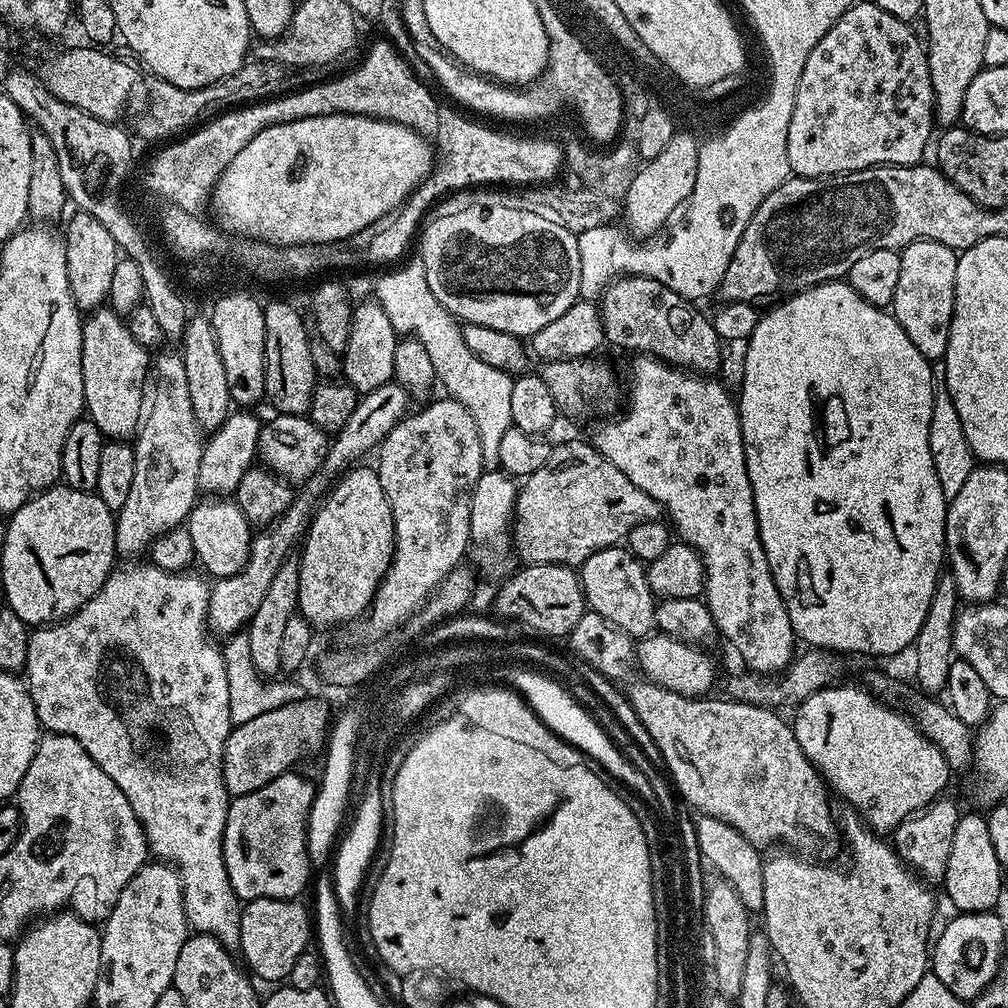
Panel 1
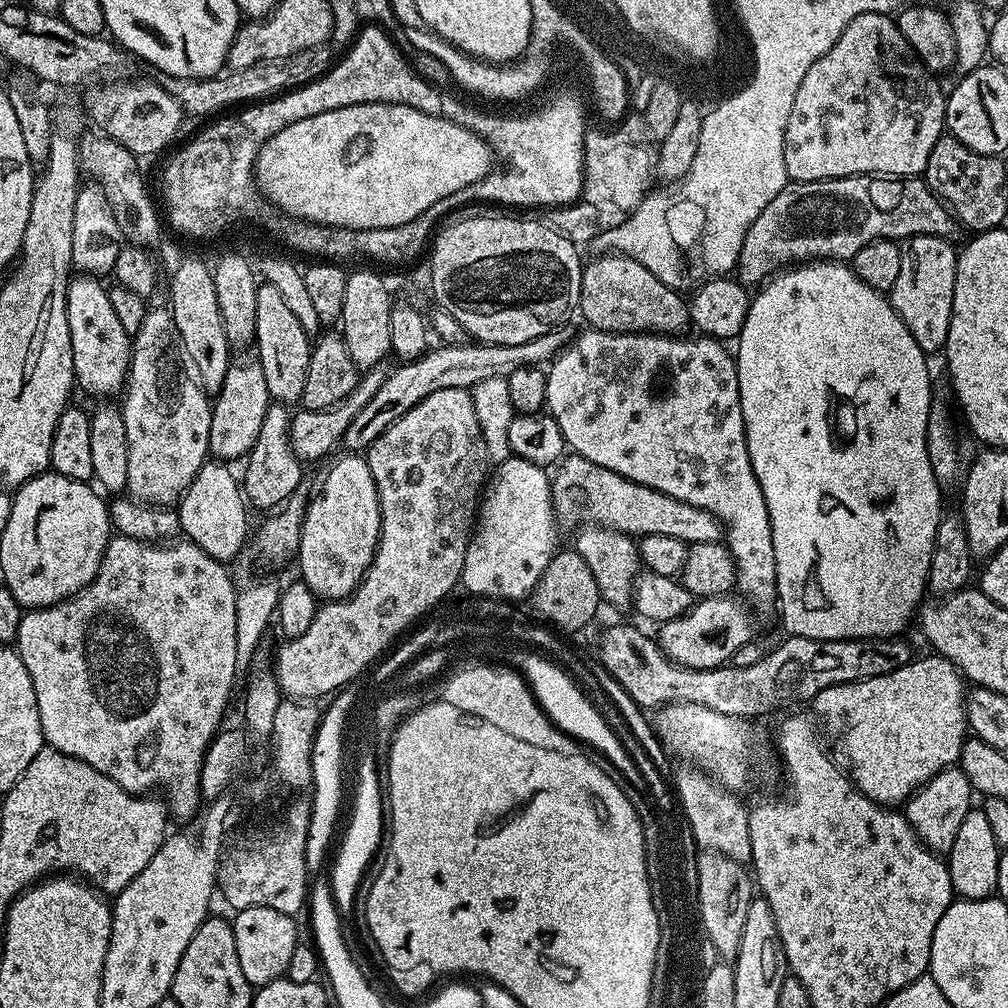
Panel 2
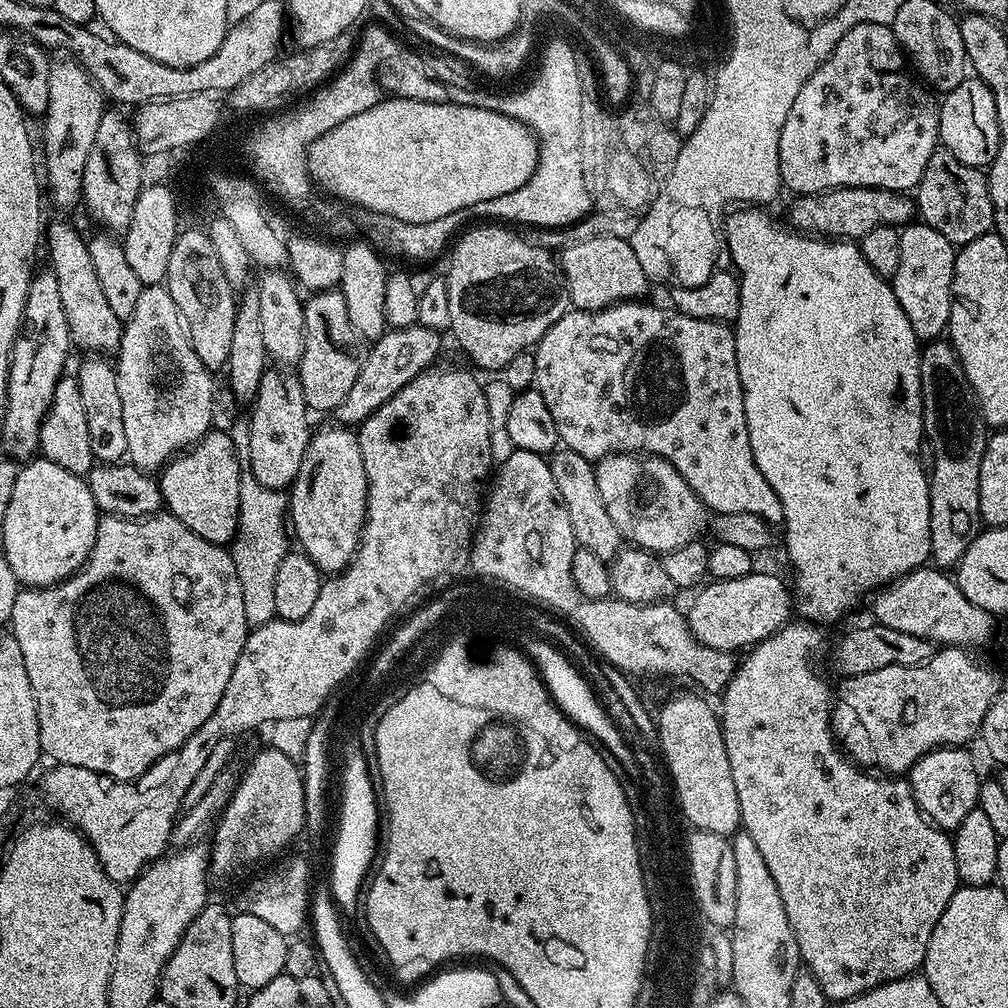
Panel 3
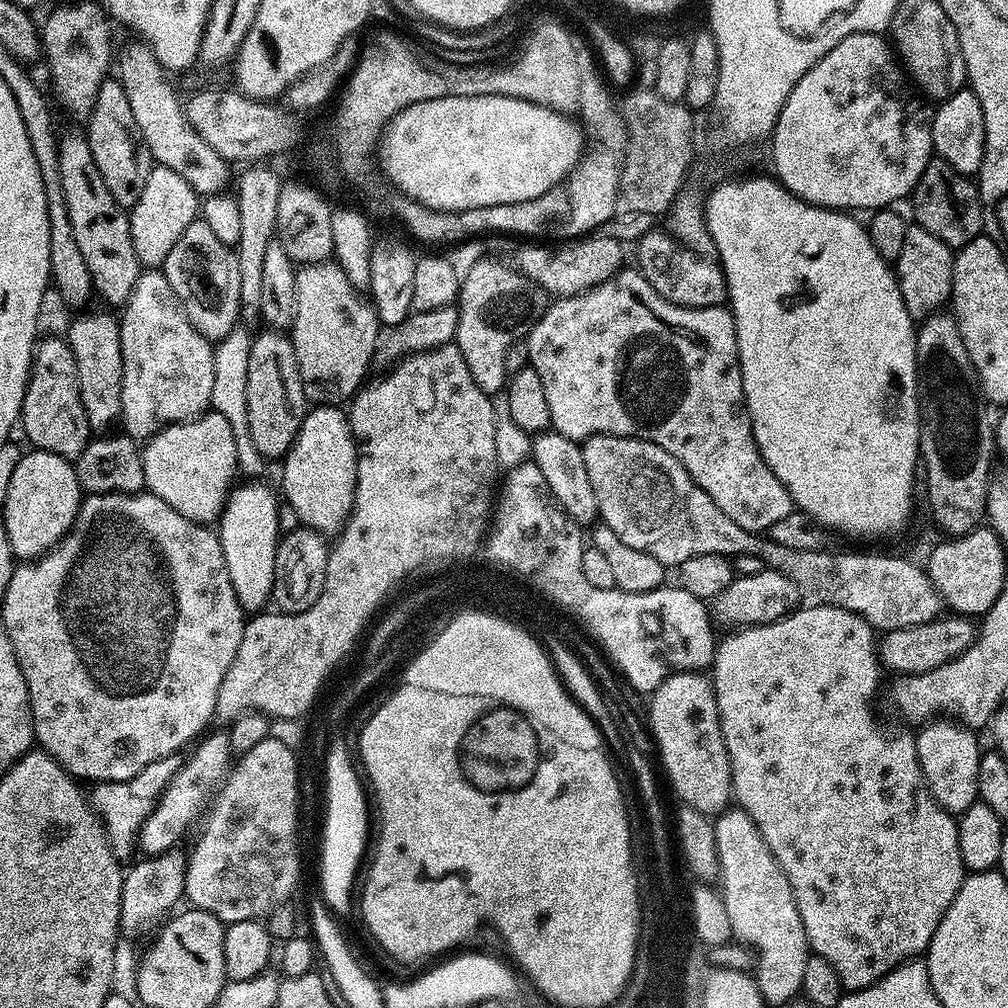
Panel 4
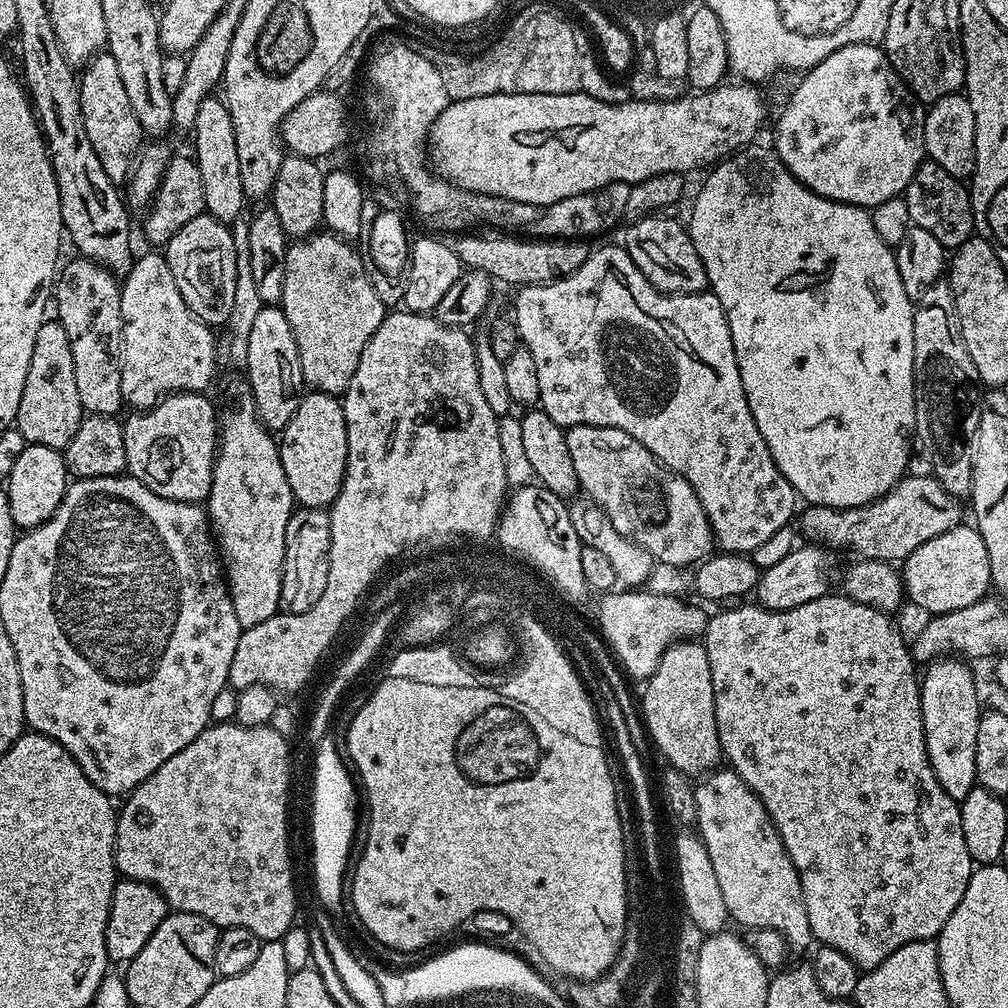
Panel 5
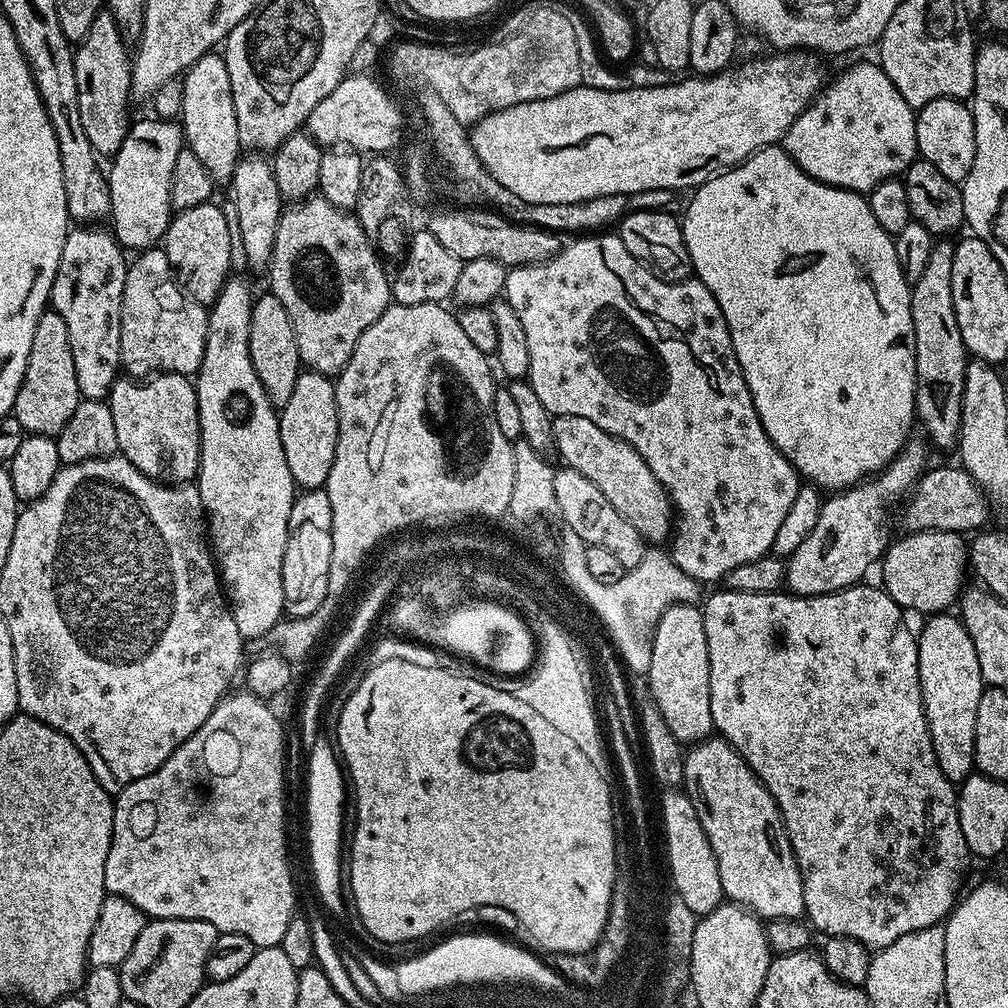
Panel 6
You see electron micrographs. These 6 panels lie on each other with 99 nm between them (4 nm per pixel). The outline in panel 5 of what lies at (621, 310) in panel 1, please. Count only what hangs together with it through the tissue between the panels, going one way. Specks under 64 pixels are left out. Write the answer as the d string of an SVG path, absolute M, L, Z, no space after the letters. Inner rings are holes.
M464 234L455 241L454 247L461 265L473 272L485 272L493 281L504 284L549 284L551 280L560 280L563 276L574 274L582 262L586 262L590 248L583 239L565 240L563 238L535 238L536 240L515 240L512 234L496 234L500 236L472 236L476 234Z

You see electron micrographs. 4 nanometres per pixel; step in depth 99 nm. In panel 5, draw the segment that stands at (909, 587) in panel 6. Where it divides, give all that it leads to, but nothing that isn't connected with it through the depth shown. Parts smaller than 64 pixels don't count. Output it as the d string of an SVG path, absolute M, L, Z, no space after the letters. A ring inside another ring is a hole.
M961 522L954 530L922 542L914 554L907 556L902 562L902 579L907 599L925 608L925 613L939 614L974 606L974 602L989 595L992 582L986 542L982 542L982 534L971 523Z

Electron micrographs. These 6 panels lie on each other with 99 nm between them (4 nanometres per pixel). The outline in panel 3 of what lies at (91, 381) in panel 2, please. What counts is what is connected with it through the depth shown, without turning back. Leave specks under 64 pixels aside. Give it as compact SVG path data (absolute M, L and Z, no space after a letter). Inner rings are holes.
M52 220L46 224L46 248L48 244L48 260L50 270L54 278L58 278L58 294L62 297L62 310L68 319L68 334L73 345L80 348L92 348L88 350L104 350L100 348L119 349L120 334L122 331L122 321L114 315L114 310L110 310L110 305L106 303L106 297L102 291L102 285L98 282L94 262L90 258L88 241L68 220Z

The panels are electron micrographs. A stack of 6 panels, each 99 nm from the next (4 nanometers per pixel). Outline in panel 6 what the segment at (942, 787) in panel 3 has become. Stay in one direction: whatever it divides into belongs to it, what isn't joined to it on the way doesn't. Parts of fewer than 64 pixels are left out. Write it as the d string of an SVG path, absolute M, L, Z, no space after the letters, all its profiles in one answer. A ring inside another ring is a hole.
M932 614L927 617L928 620L924 624L924 629L918 632L916 645L918 646L918 670L920 671L920 693L924 699L924 717L928 720L928 729L930 730L930 738L934 746L934 758L938 758L938 766L942 770L942 774L946 774L946 778L953 782L963 782L973 775L976 759L974 758L974 722L978 718L978 698L982 698L985 690L985 682L982 678L982 670L978 670L978 654L974 651L974 642L970 638L970 634L964 628L964 622L956 614Z

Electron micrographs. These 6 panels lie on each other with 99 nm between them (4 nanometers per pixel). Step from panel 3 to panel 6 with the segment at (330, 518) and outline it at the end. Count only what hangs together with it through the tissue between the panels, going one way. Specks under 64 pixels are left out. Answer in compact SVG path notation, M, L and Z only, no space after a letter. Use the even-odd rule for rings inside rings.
M301 371L290 402L279 409L282 450L286 450L286 466L290 466L292 481L304 490L323 489L330 478L330 466L334 466L334 454L338 450L338 406L336 385L329 377Z

